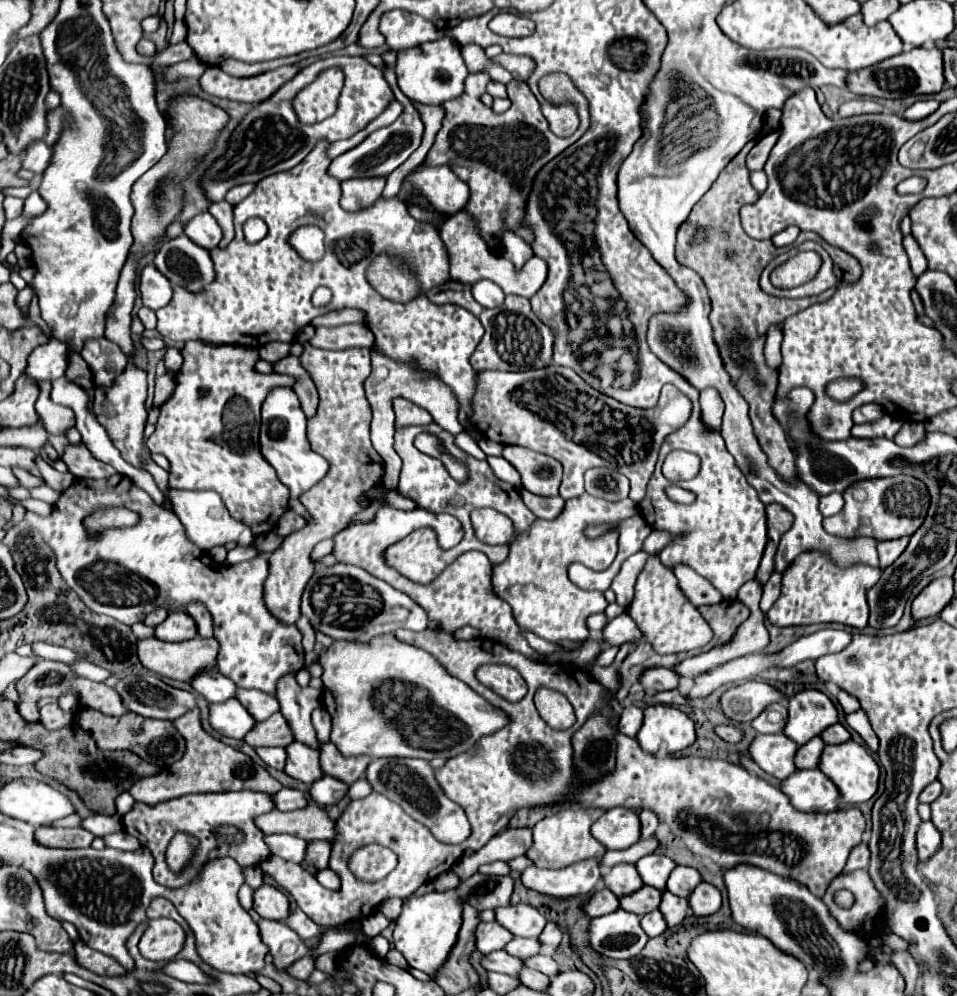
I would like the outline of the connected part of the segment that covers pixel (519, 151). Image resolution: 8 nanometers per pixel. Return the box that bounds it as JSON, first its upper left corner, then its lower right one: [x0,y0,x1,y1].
[424,73,590,249]

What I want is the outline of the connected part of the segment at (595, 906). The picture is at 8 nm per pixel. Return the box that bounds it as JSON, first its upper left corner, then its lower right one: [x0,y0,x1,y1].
[584,889,620,917]

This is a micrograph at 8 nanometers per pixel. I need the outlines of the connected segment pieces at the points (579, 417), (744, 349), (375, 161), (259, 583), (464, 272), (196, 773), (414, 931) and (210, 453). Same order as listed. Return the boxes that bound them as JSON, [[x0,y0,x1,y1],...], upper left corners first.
[[472,365,690,503],[675,143,836,479],[328,53,424,181],[26,473,304,695],[440,211,548,299],[130,711,282,805],[394,889,462,975],[146,341,294,535]]

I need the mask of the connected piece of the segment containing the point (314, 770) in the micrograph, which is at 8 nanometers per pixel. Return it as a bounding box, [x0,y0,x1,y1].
[286,743,324,785]

